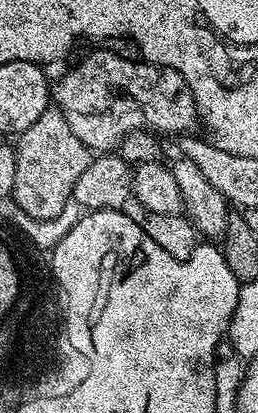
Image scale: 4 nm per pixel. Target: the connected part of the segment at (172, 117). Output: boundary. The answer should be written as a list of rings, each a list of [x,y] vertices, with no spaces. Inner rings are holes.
[[[110,49],[80,60],[58,83],[56,79],[52,103],[72,125],[72,133],[98,153],[113,152],[134,131],[149,129],[159,136],[182,137],[193,132],[194,123],[196,127],[199,122],[198,107],[180,73],[145,61],[121,59]]]

